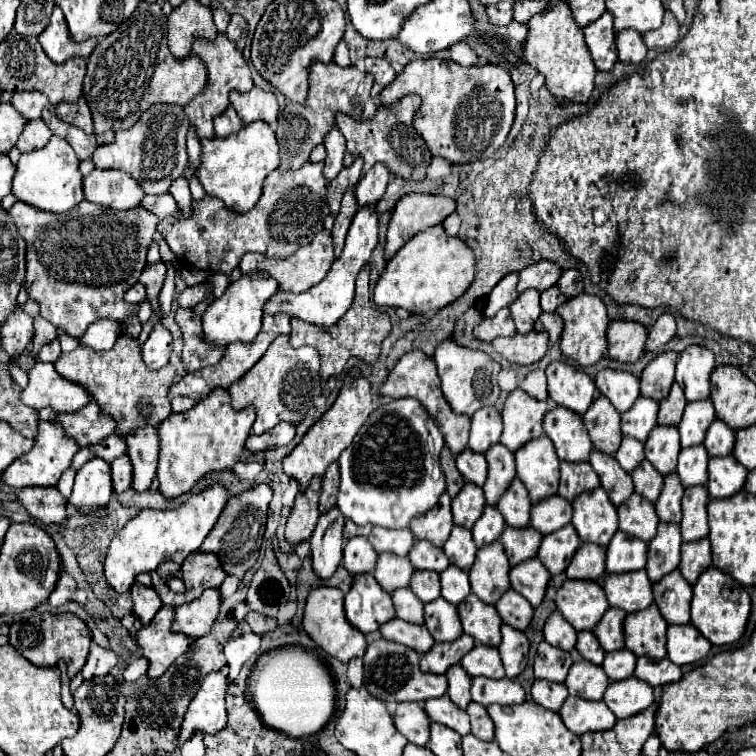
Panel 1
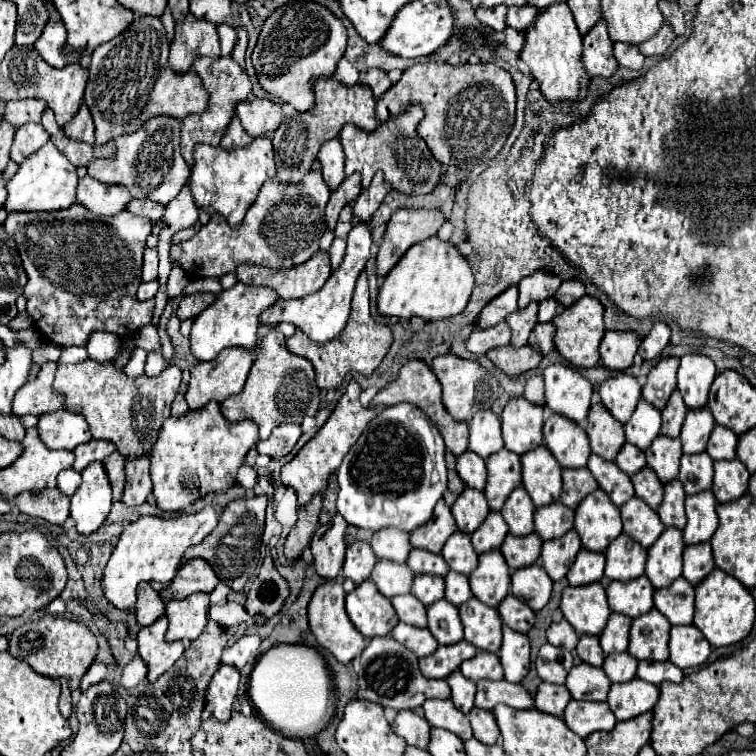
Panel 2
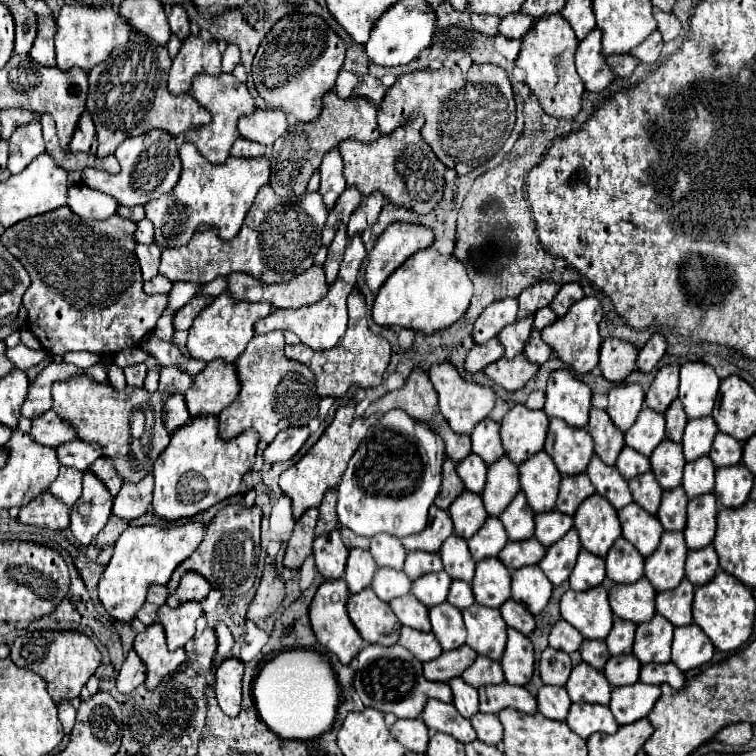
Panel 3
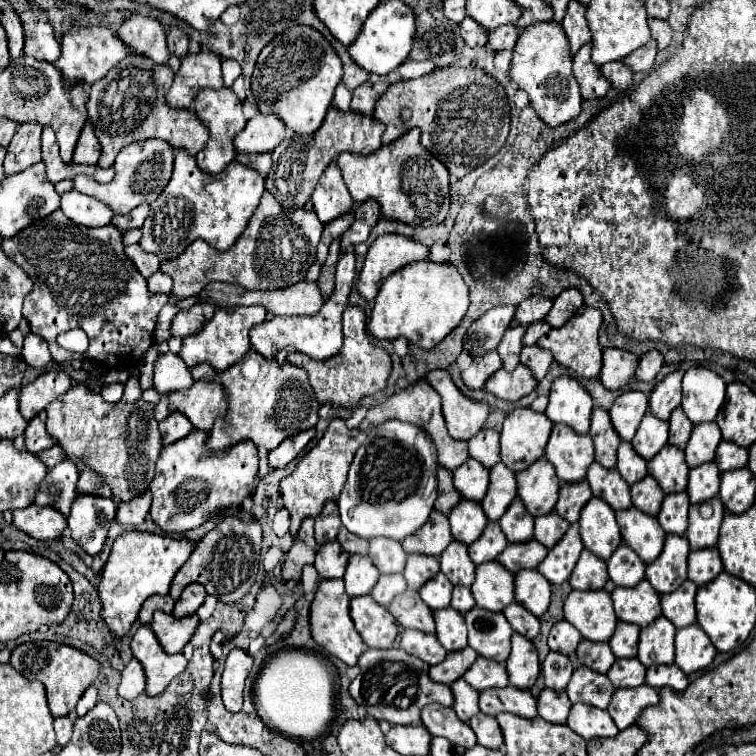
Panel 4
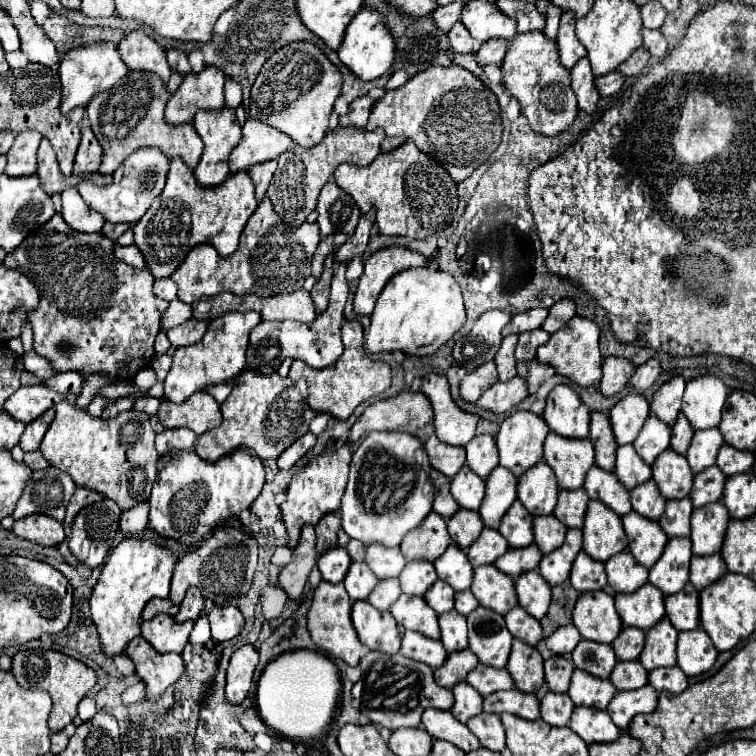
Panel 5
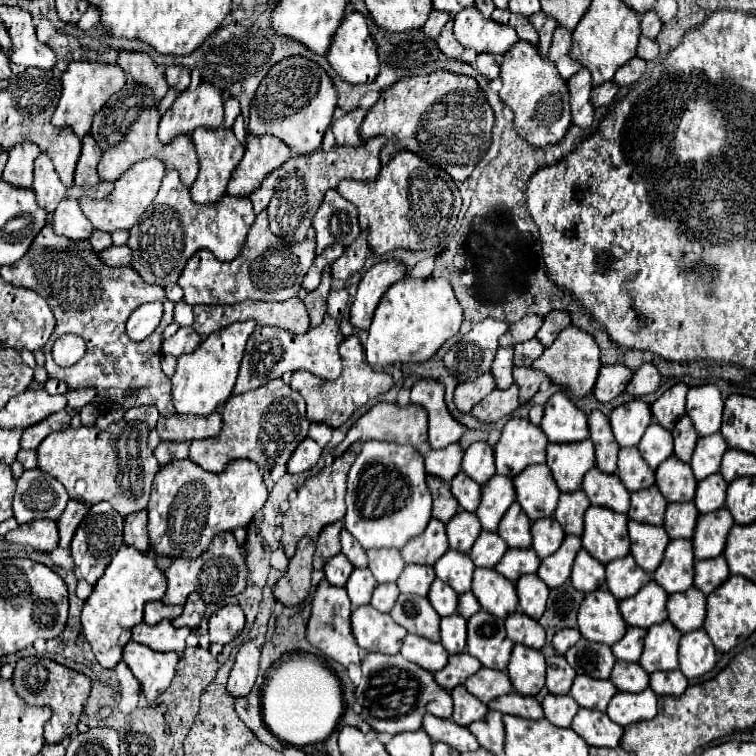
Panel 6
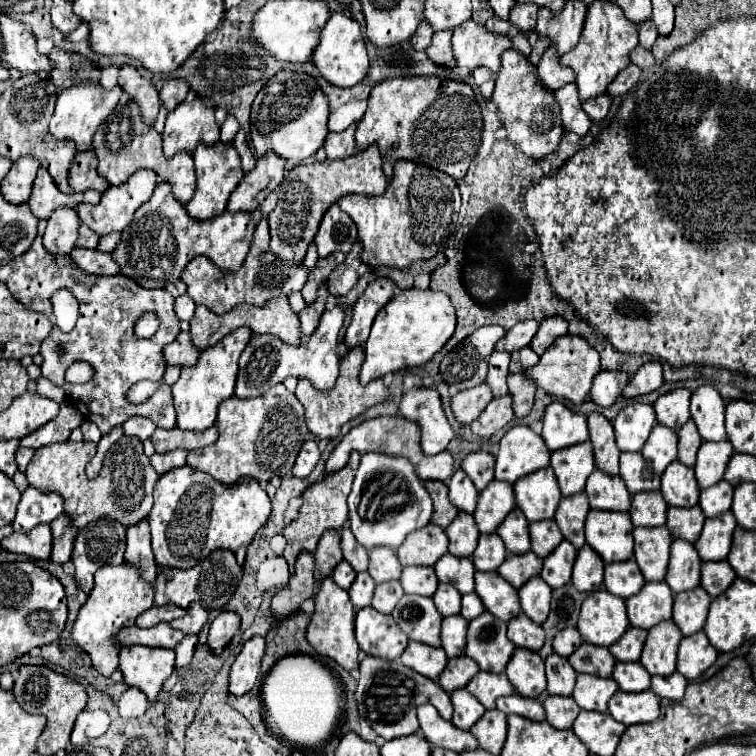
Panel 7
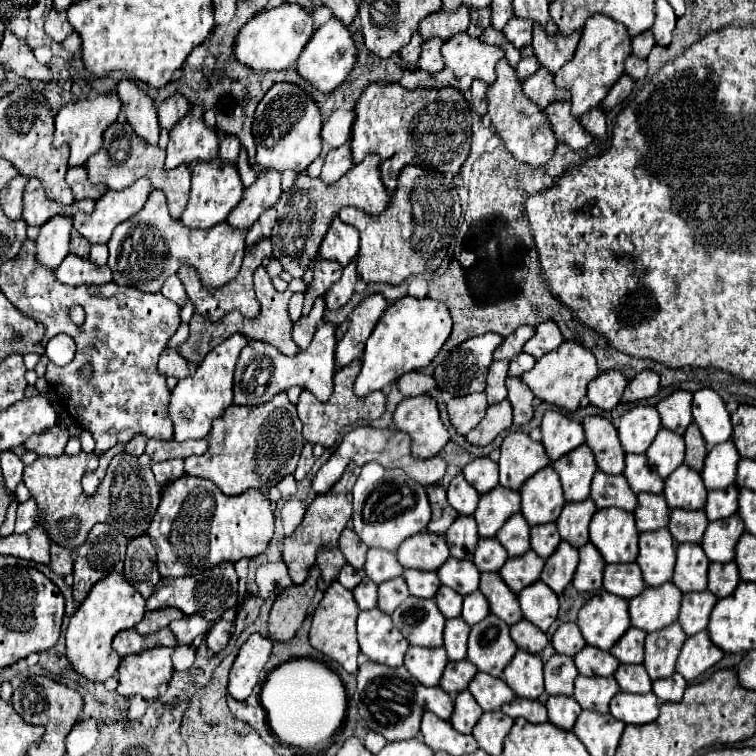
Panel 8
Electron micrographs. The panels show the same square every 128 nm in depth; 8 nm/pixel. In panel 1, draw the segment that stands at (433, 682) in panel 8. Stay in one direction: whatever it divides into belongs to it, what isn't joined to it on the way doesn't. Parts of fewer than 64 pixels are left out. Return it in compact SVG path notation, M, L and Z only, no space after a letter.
M394 618L394 620L386 622L384 626L380 626L380 634L382 634L382 638L404 644L404 646L416 650L418 654L428 652L434 644L434 638L430 636L428 628L424 628L424 624L410 624L400 618Z

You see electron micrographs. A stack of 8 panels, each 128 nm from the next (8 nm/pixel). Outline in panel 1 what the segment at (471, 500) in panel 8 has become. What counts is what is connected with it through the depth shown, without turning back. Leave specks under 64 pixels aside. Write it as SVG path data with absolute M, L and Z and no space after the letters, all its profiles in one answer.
M464 450L456 456L456 466L468 482L472 482L476 486L484 484L484 480L486 480L486 458L484 458L484 454Z

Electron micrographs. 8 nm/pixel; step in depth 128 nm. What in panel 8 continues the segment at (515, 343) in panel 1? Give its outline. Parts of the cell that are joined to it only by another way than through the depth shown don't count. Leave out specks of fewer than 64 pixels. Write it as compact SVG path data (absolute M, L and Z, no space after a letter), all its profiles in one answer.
M508 400L492 404L484 416L484 420L468 432L468 440L476 446L490 444L502 430L512 426L512 406Z

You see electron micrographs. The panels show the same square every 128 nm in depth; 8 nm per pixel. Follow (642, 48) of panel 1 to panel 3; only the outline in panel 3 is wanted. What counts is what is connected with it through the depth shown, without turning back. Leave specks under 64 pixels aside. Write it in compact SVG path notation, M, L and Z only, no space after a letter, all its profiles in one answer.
M612 54L606 58L606 62L612 66L614 74L622 78L628 78L634 72L634 68L640 64L640 60L634 58L632 54Z

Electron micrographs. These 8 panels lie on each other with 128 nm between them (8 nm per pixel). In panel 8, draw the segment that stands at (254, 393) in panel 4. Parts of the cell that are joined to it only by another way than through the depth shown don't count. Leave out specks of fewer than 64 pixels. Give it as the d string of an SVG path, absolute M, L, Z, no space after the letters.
M278 392L272 400L260 406L228 406L224 414L214 420L208 440L210 448L202 456L190 456L184 460L184 472L212 480L224 494L230 496L242 494L248 488L268 490L270 486L278 484L284 476L296 470L300 452L306 444L296 406L288 400L286 392Z

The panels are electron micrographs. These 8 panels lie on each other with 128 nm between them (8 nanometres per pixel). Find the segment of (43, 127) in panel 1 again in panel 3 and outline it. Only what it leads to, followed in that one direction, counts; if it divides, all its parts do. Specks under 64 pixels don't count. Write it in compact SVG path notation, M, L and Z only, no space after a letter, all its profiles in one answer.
M38 120L24 124L16 128L16 132L10 136L10 154L8 154L8 170L12 174L22 172L32 158L36 158L40 152L44 152L44 140L42 140L42 126Z

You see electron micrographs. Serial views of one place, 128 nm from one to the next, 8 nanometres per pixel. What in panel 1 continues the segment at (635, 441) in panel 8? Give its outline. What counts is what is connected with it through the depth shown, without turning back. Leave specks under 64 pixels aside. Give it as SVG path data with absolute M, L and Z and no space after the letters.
M606 368L598 372L594 382L596 382L596 388L614 404L618 412L626 412L640 396L638 378L632 372Z

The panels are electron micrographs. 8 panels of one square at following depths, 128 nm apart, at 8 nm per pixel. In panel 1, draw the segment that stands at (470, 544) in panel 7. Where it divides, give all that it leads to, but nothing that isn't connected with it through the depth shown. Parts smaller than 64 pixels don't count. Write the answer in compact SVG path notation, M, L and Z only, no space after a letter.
M466 482L464 488L458 492L458 496L452 498L454 524L464 526L464 528L472 528L474 522L480 518L484 506L486 506L486 500L484 500L482 488Z

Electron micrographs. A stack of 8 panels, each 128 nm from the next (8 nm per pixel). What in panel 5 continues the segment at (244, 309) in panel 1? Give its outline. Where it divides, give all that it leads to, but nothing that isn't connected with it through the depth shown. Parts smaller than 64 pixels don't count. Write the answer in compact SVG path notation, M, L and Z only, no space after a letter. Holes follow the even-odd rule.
M228 312L212 320L198 344L176 350L174 364L164 380L164 396L180 404L184 402L184 398L192 396L192 392L200 392L206 384L230 382L234 376L238 376L240 370L244 370L246 366L248 334L260 320L262 318L258 312ZM151 367L140 369L133 378L133 383L136 384L140 390L148 390L157 382L155 372Z

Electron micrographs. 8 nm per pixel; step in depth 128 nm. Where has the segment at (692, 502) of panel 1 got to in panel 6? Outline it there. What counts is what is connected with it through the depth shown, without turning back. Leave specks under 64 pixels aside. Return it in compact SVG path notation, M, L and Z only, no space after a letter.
M718 508L708 514L700 514L696 522L696 532L692 538L694 558L706 560L722 554L726 546L726 536L734 526L734 518L726 508Z

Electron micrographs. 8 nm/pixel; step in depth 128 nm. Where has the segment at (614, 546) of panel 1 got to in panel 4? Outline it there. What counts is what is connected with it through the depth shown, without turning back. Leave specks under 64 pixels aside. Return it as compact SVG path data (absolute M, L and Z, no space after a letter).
M620 544L608 560L608 576L616 586L636 586L644 580L644 568L646 564L626 544Z

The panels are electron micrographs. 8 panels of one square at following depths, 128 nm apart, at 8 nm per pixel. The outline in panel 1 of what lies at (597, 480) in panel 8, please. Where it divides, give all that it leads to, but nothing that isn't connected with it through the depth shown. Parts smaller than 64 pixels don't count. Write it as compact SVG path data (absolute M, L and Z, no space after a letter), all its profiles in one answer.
M592 450L590 452L590 464L596 470L596 474L600 476L602 488L608 492L610 500L616 506L622 504L624 500L628 500L628 496L634 492L634 484L632 484L630 474L626 470L622 470L620 464L616 464L614 456Z

